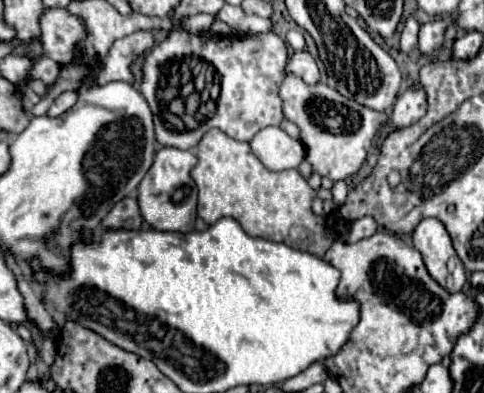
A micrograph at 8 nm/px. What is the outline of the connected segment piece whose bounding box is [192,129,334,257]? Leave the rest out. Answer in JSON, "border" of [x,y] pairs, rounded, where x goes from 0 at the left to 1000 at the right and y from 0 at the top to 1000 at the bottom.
{"border":[[[430,333],[405,374],[409,415],[397,430],[397,455],[409,486],[407,550],[442,573],[459,552],[488,557],[512,598],[591,618],[595,628],[636,639],[665,654],[686,623],[686,593],[674,562],[645,542],[640,522],[649,486],[632,455],[612,435],[558,435],[517,384],[504,359],[475,354],[467,338]]]}

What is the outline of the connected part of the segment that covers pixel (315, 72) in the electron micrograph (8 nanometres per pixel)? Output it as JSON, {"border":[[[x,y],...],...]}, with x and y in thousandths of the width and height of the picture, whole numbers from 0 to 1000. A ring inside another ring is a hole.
{"border":[[[612,130],[603,145],[595,145],[591,186],[616,191],[636,216],[661,211],[661,176],[653,165],[653,150],[636,130]]]}

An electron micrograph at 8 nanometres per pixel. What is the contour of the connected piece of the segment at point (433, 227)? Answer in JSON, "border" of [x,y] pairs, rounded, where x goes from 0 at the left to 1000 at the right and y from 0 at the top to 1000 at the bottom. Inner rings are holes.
{"border":[[[876,557],[851,593],[851,618],[872,644],[893,710],[917,730],[926,705],[926,659],[938,649],[934,613],[917,573],[905,557]]]}

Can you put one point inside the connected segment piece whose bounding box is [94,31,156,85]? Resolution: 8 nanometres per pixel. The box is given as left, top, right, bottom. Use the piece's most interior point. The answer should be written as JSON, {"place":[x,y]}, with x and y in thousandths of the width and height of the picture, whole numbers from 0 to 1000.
{"place":[242,168]}

